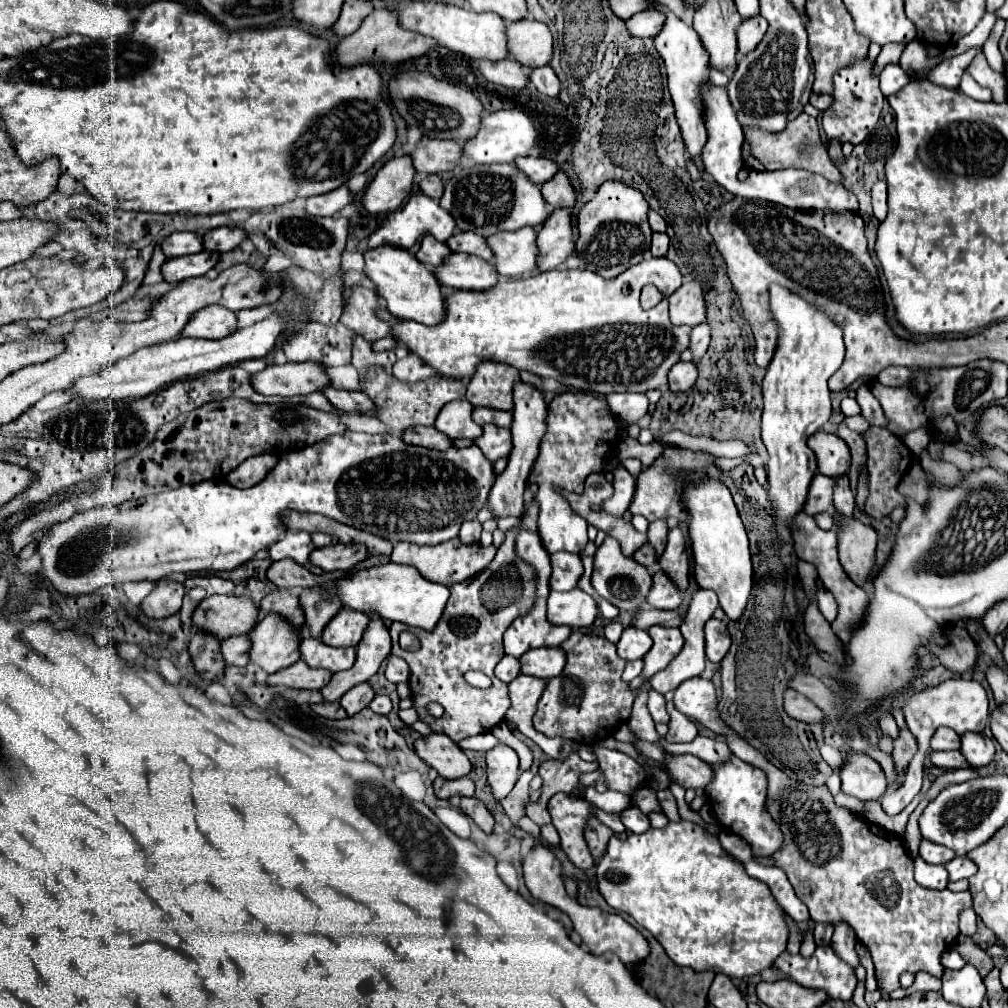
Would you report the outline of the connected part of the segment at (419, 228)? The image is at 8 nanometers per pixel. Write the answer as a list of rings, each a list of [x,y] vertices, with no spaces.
[[[417,193],[417,195],[411,195],[409,201],[399,211],[389,213],[385,221],[381,223],[381,227],[369,235],[369,249],[375,249],[379,245],[393,245],[393,247],[401,247],[407,251],[415,251],[417,245],[421,243],[421,237],[429,233],[437,241],[447,241],[455,233],[455,219],[443,207],[439,207],[435,199],[423,193]]]

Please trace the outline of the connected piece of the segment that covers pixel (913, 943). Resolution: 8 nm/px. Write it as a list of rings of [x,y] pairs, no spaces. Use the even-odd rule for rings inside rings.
[[[703,677],[683,681],[675,689],[673,703],[675,709],[691,721],[701,723],[715,733],[723,733],[729,749],[739,759],[767,773],[767,811],[775,821],[779,821],[781,831],[785,833],[783,849],[771,857],[777,867],[787,873],[797,897],[809,907],[811,919],[829,925],[837,925],[839,921],[851,925],[857,939],[873,955],[879,987],[887,993],[901,987],[899,977],[903,971],[925,971],[933,977],[941,977],[941,953],[957,939],[959,913],[971,907],[971,893],[953,893],[949,889],[931,891],[917,885],[911,873],[913,859],[909,857],[901,837],[893,837],[861,815],[837,807],[825,785],[815,787],[787,779],[787,775],[771,765],[757,749],[731,733],[719,717],[715,687],[711,681]]]

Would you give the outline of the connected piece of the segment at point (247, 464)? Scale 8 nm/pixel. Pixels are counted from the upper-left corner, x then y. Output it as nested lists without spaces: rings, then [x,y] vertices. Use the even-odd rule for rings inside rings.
[[[263,453],[263,455],[257,455],[257,457],[251,457],[251,459],[245,459],[237,469],[233,469],[225,481],[233,487],[239,487],[239,489],[245,489],[245,487],[253,487],[257,485],[265,475],[267,471],[275,465],[275,457],[269,455],[269,453]]]

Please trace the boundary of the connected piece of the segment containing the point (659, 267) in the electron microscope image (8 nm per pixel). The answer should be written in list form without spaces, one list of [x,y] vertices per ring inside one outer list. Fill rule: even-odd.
[[[667,257],[643,259],[639,265],[623,271],[619,277],[607,281],[593,271],[565,269],[547,271],[529,279],[499,281],[487,291],[453,291],[445,297],[445,319],[441,325],[423,325],[401,319],[391,325],[395,341],[405,343],[409,353],[417,355],[425,365],[447,379],[469,381],[475,367],[485,361],[499,361],[519,371],[535,373],[543,379],[555,379],[561,385],[583,393],[645,393],[649,389],[667,389],[667,373],[679,361],[679,353],[689,347],[691,327],[673,327],[669,321],[667,299],[681,285],[681,273]],[[643,285],[657,285],[663,299],[657,307],[643,311],[639,307],[639,293]]]

